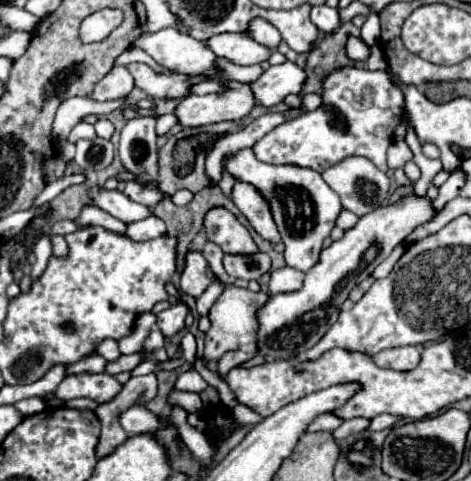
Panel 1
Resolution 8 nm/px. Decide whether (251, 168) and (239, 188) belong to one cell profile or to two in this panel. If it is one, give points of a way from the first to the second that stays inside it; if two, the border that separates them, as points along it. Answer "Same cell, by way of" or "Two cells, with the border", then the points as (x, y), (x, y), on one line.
Two cells, with the border (237, 182), (253, 185), (260, 191), (262, 197), (270, 206), (277, 232), (280, 232), (281, 235), (281, 242)

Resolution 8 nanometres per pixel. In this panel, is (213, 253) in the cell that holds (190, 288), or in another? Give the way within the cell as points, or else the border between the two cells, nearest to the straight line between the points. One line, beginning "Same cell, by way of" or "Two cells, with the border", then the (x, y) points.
Two cells, with the border (202, 252), (202, 255), (206, 258), (206, 261), (208, 261), (208, 265), (211, 267), (211, 272), (214, 272), (215, 278)

